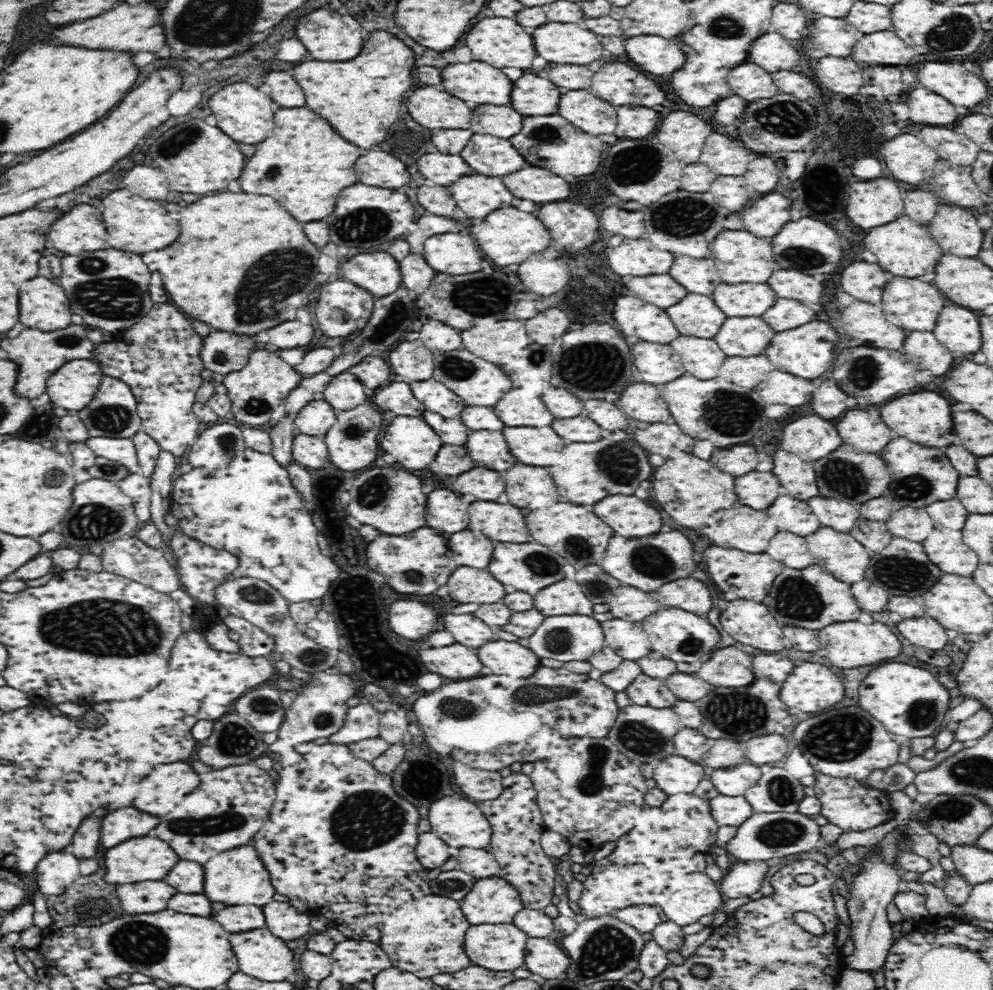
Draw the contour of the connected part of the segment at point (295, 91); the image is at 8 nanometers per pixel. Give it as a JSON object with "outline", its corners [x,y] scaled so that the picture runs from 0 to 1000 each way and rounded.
{"outline":[[[274,71],[268,75],[268,85],[273,89],[273,98],[284,108],[307,107],[304,89],[294,75],[286,71]]]}

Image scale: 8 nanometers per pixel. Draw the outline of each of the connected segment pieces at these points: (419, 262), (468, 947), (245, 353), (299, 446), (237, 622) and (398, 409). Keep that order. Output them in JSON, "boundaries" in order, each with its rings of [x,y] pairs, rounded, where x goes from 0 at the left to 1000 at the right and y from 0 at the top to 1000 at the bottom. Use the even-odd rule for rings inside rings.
{"boundaries":[[[[411,257],[403,265],[403,273],[405,273],[404,287],[407,287],[407,291],[413,291],[417,298],[424,298],[441,277],[427,265],[425,257]]],[[[480,933],[471,937],[467,958],[475,975],[515,982],[528,976],[533,945],[514,933]]],[[[212,331],[205,341],[202,365],[207,373],[228,379],[246,372],[254,356],[262,351],[252,337]]],[[[304,437],[295,442],[293,458],[296,467],[306,473],[324,473],[326,467],[331,465],[326,444]]],[[[231,621],[225,624],[224,627],[232,635],[242,640],[242,644],[238,647],[240,649],[240,658],[237,661],[253,666],[272,663],[277,658],[277,644],[249,626]]],[[[395,385],[377,396],[377,406],[386,415],[395,414],[401,420],[425,420],[427,410],[417,402],[409,386]]]]}

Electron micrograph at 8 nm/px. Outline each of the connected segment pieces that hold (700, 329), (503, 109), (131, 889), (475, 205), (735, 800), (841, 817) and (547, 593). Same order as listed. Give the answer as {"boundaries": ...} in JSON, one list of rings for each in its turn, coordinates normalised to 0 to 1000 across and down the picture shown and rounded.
{"boundaries":[[[[692,296],[670,314],[683,336],[712,342],[719,342],[732,320],[716,299],[699,296]]],[[[485,107],[479,109],[479,119],[483,123],[485,135],[495,135],[502,139],[514,139],[526,131],[527,116],[514,107]]],[[[139,891],[139,893],[125,893],[118,896],[118,904],[122,909],[122,916],[127,924],[155,923],[167,919],[169,909],[177,903],[173,895],[167,891]]],[[[485,176],[463,180],[451,192],[471,220],[487,220],[495,212],[512,210],[518,200],[504,180]]],[[[723,801],[713,809],[715,823],[723,835],[746,834],[758,822],[755,811],[749,804],[735,804]]],[[[819,776],[821,805],[826,809],[825,823],[850,839],[870,840],[895,828],[898,824],[895,801],[873,793],[873,787],[862,788],[854,784],[844,786],[828,782]]],[[[569,584],[542,597],[537,602],[537,609],[549,623],[574,619],[595,621],[597,611],[581,587]]]]}

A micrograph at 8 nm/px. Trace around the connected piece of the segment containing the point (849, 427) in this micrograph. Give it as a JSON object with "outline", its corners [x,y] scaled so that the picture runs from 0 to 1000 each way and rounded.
{"outline":[[[858,414],[844,426],[848,444],[866,457],[884,457],[898,444],[898,434],[886,424],[884,414]]]}

